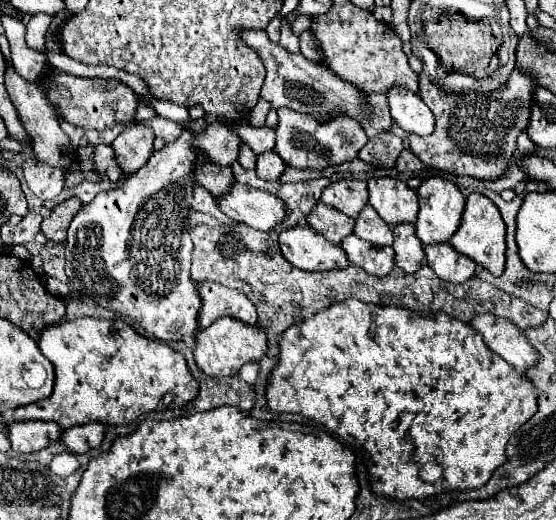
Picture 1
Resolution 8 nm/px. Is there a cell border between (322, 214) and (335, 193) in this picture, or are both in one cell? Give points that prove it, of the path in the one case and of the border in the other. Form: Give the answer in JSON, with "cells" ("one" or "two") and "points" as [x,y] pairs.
{"cells":"two","points":[[320,200],[328,204],[328,206],[333,206],[334,208],[336,208],[336,210],[343,212],[344,214],[346,214],[346,216],[355,219]]}

